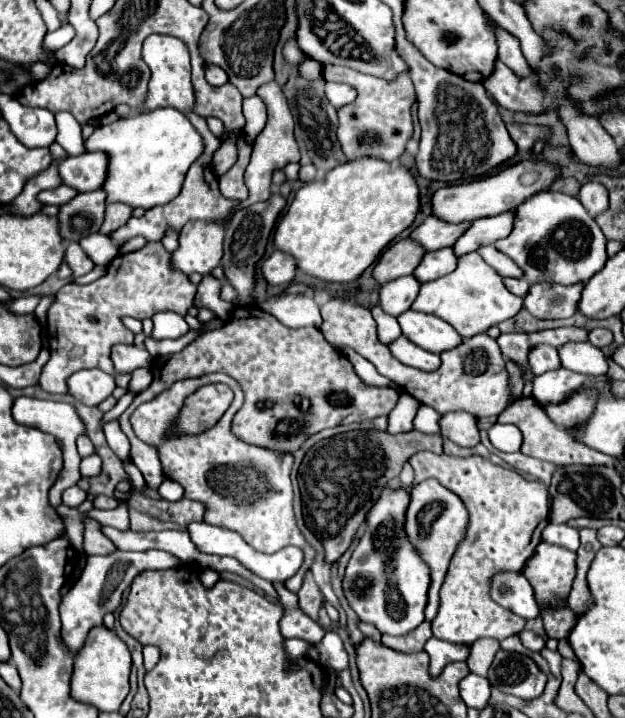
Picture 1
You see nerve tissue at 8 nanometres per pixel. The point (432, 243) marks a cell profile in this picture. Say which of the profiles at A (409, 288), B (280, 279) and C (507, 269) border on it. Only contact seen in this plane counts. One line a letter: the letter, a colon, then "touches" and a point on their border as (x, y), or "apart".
A: apart
B: apart
C: apart

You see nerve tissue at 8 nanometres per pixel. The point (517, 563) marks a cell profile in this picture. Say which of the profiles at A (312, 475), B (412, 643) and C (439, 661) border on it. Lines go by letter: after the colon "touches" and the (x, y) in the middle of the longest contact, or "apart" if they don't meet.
A: touches (424, 450)
B: touches (431, 629)
C: touches (450, 641)

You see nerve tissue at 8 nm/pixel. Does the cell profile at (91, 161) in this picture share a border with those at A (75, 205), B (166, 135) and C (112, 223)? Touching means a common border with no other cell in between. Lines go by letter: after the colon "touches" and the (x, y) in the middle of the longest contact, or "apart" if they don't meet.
A: touches (92, 190)
B: touches (107, 162)
C: apart

